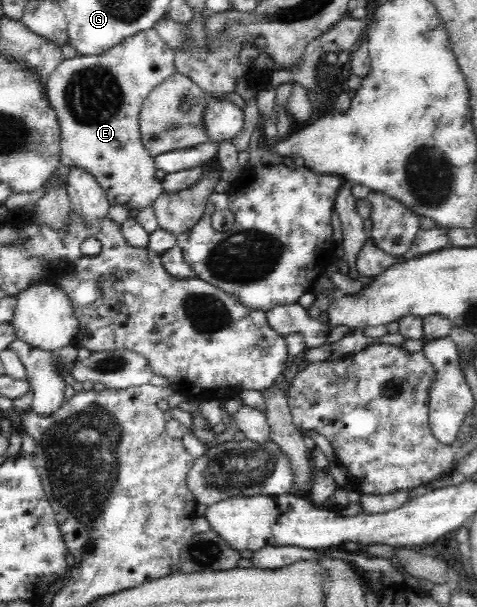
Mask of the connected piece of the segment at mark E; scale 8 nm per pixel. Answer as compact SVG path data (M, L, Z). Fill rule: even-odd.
M153 27L148 31L136 32L136 35L128 36L121 43L114 45L108 51L102 52L100 55L80 55L70 59L61 59L54 72L48 77L46 83L47 99L50 102L56 119L60 126L60 151L61 151L61 165L79 167L85 169L90 175L94 176L95 182L105 191L107 202L110 205L125 205L129 213L134 214L140 208L151 206L154 200L162 193L162 181L156 178L155 161L146 147L144 147L143 140L139 128L139 109L150 91L152 91L158 83L169 79L174 75L175 69L175 51L167 44L166 40L159 35Z

